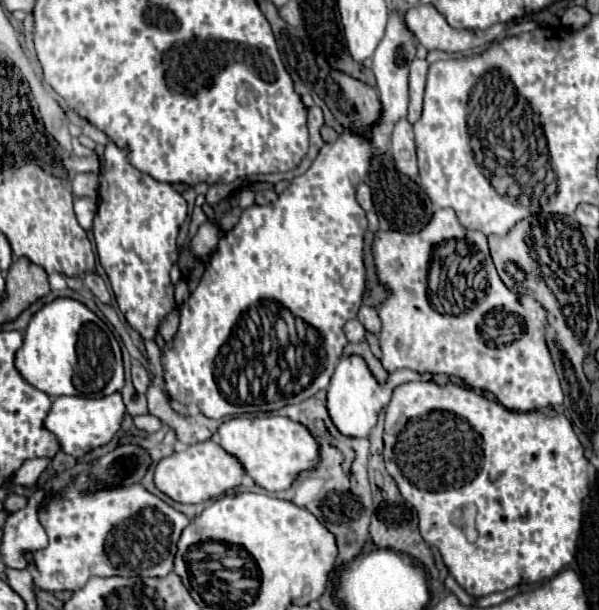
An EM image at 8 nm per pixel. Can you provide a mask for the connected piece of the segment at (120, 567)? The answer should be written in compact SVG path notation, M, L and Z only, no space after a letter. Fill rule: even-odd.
M80 473L72 485L64 491L64 499L52 499L40 509L38 517L42 527L48 533L48 547L34 553L36 567L40 571L40 577L34 579L34 583L44 591L76 591L86 585L86 581L94 575L98 577L110 577L110 575L122 575L122 577L164 577L174 567L174 555L176 555L176 543L180 539L182 529L190 523L190 519L164 503L160 497L146 491L140 483L130 487L116 487L108 491L98 491L94 495L82 493L86 489L88 475Z

